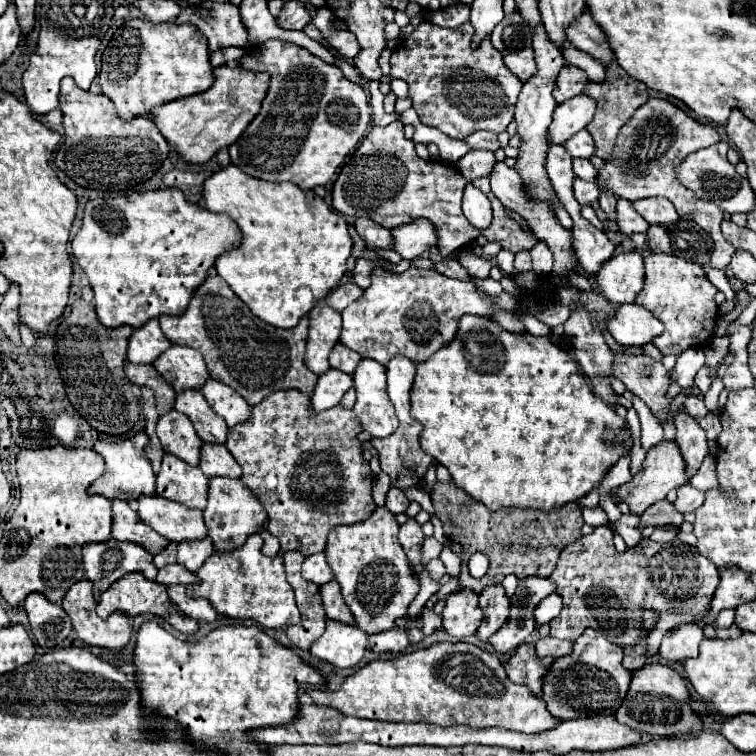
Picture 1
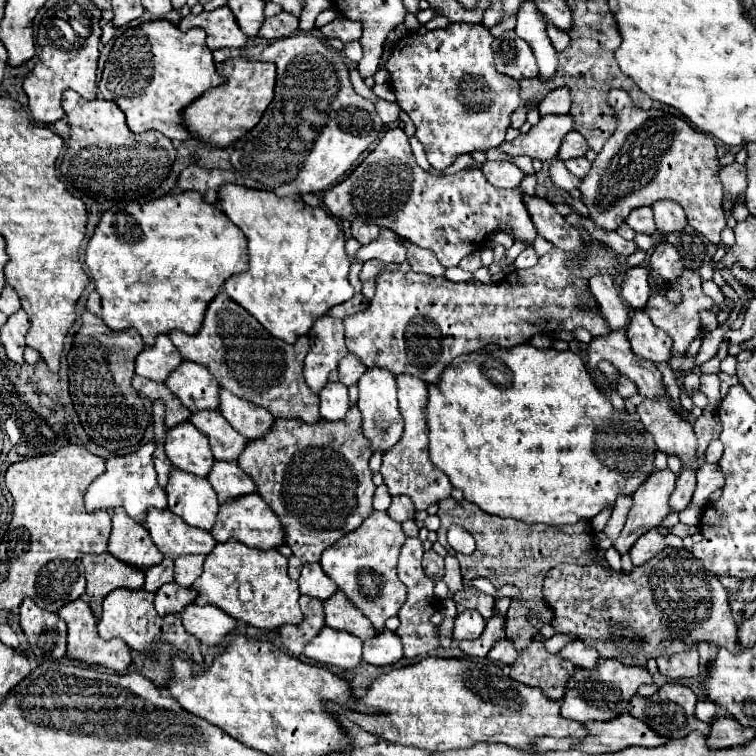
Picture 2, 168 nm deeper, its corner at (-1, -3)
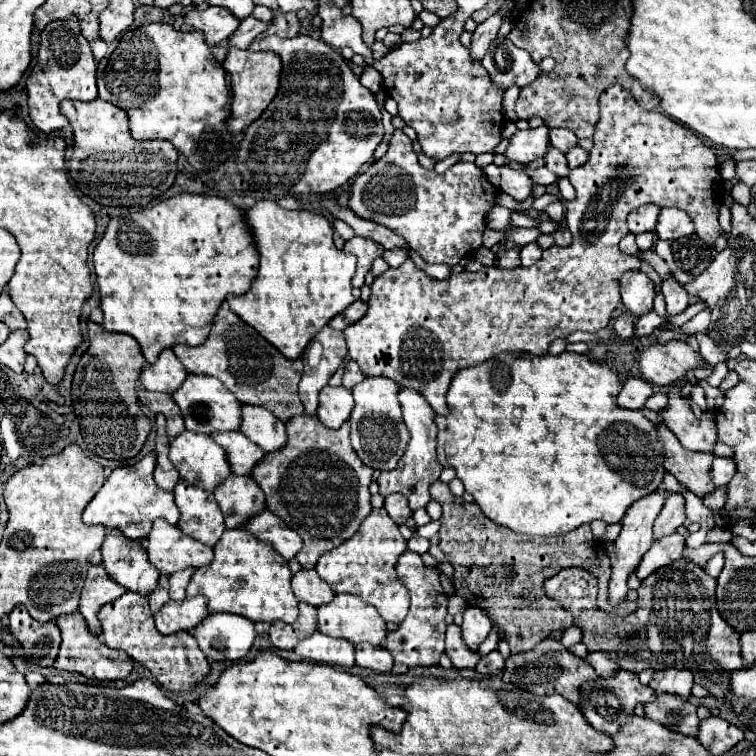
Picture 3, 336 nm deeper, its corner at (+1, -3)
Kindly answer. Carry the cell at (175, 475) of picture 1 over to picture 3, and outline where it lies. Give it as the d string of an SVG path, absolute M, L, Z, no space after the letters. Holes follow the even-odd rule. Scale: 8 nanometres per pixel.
M179 479L173 489L173 497L181 513L179 529L185 535L213 547L225 531L223 513L213 493L189 485L185 479Z

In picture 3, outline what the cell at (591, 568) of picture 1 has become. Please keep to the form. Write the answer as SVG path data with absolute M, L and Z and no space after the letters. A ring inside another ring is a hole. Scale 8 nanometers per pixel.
M677 559L653 571L637 589L637 609L629 615L607 613L597 607L597 579L581 567L561 569L545 581L545 595L559 601L571 615L573 623L583 631L583 643L589 651L605 651L627 671L643 669L689 669L697 675L697 683L707 687L715 697L729 691L729 673L741 669L739 633L725 623L717 611L717 581L703 567L687 559Z

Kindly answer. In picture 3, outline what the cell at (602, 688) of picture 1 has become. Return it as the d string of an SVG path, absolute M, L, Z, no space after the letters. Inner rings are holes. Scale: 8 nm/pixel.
M621 669L613 677L599 677L595 681L583 683L579 691L579 709L593 729L613 735L627 721L637 703L649 703L653 697L657 697L657 693L649 685L641 685L635 673Z

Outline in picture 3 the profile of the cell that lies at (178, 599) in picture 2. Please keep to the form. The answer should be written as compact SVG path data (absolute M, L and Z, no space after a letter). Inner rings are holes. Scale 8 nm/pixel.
M195 595L185 601L165 603L155 615L155 625L163 635L191 631L193 625L199 625L199 621L207 617L207 613L209 611L205 611L205 597Z

